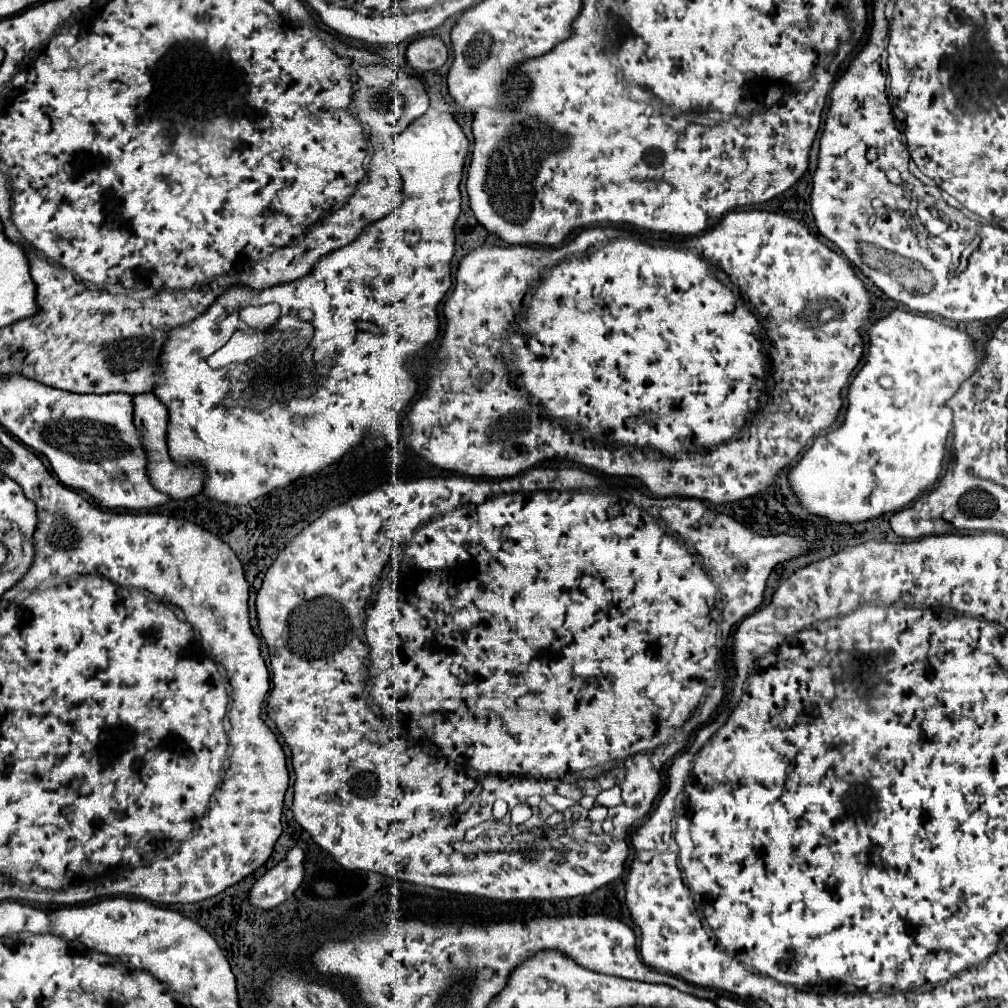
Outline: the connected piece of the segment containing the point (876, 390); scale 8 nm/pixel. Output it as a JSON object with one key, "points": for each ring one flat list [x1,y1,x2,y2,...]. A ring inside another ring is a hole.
{"points":[[892,310,886,318,874,322,868,326,868,338,870,338,870,346,868,346,868,358,862,366,862,370,856,374,856,378,852,380,850,388,848,388,848,410,844,416,842,426,838,426,836,430,830,430,824,436,818,436,812,444,812,448,800,458,800,462,788,472,788,482,792,492,796,494,796,498,800,500,802,508,808,510,814,516,820,518,828,518,832,522,848,522,848,524,856,524,856,522,866,522,872,518,878,518,882,514,888,512,898,512,904,506,908,506,916,496,920,496,922,492,930,490,936,480,940,478,942,472,942,460,944,460,944,450,946,450,946,434,952,430,952,410,946,406,946,400,950,400,960,384,970,378,974,374,974,368,982,362,984,352,976,348,976,340,970,338,966,332,950,328,948,324,940,322,940,320,932,320,914,312,904,312,904,310]]}

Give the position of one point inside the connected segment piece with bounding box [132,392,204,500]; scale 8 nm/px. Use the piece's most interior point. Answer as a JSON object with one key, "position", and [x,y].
{"position":[150,416]}

